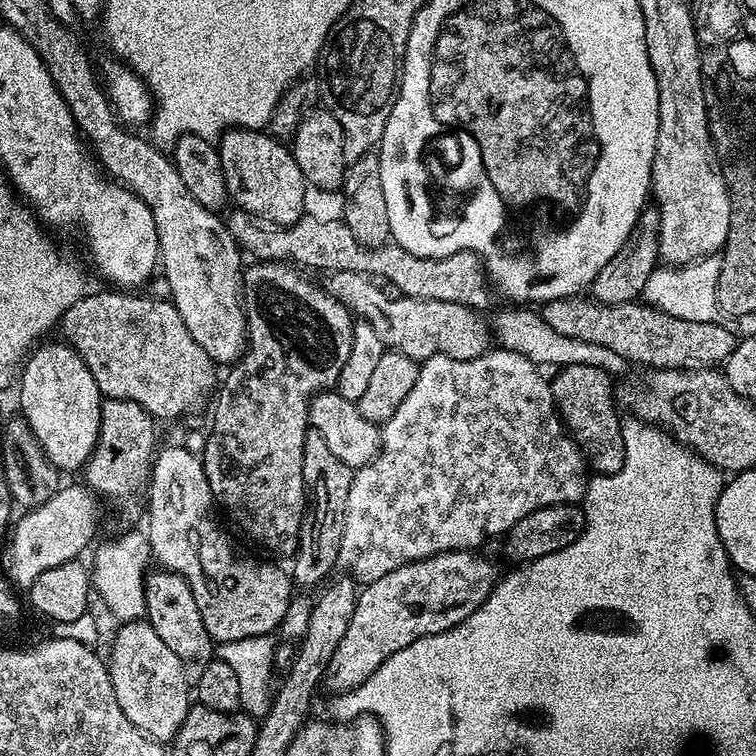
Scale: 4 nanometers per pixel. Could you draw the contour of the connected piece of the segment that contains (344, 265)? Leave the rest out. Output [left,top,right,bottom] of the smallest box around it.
[230,207,488,310]

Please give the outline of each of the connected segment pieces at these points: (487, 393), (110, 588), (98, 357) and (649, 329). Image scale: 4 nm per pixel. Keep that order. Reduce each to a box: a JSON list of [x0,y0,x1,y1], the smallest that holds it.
[[337,346,588,586],[90,531,152,622],[58,290,218,422],[539,295,738,369]]

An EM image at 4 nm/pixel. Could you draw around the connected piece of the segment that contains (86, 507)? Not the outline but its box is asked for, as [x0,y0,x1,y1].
[6,482,101,590]

